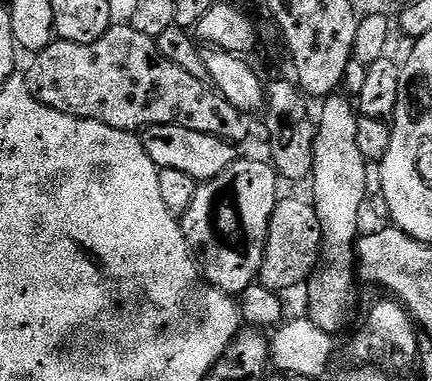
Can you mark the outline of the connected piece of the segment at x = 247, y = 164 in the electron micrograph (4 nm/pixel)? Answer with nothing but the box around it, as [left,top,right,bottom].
[180,157,280,296]

